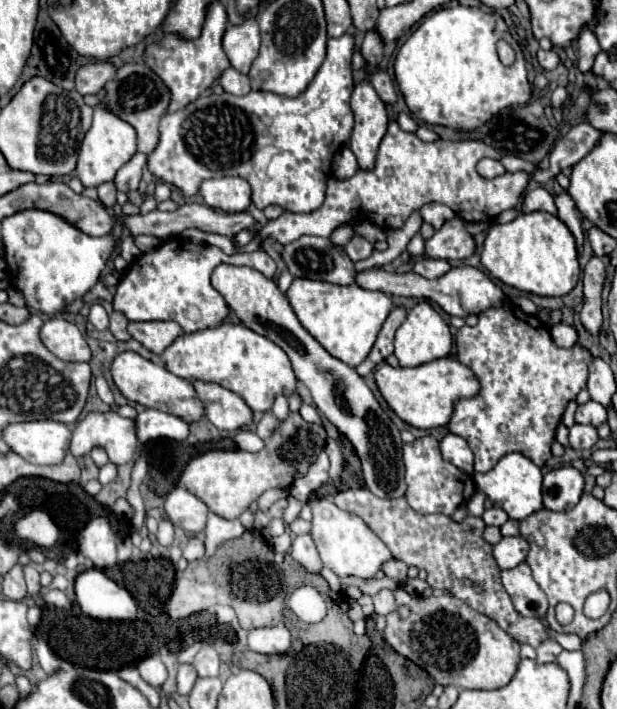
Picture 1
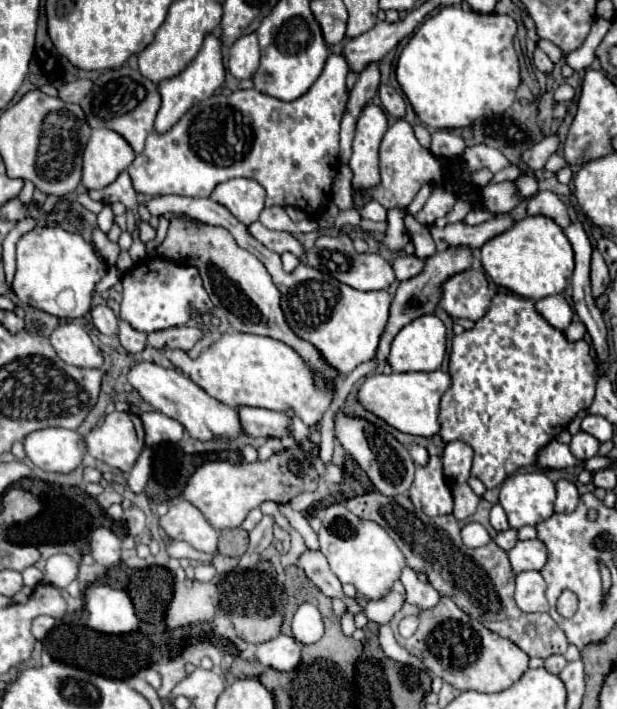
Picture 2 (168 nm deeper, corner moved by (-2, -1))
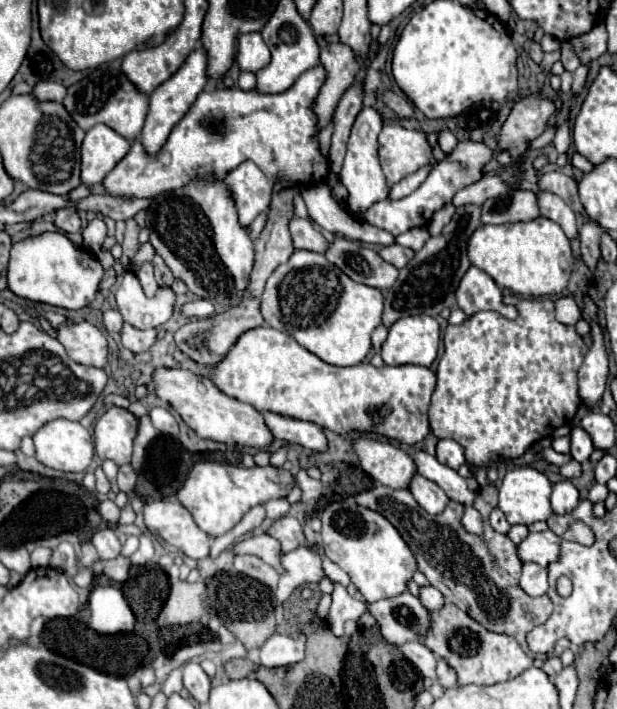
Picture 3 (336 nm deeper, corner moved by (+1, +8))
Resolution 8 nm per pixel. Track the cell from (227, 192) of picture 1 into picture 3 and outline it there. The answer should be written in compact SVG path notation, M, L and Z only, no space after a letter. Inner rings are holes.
M245 160L235 170L231 170L225 176L225 182L233 192L241 226L249 228L249 224L269 208L273 184L251 160Z

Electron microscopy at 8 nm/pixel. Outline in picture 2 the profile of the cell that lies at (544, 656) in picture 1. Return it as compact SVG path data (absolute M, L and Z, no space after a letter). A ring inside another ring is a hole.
M550 655L550 657L544 659L544 667L546 667L546 671L550 671L550 673L560 673L560 671L564 669L564 665L566 665L564 655Z

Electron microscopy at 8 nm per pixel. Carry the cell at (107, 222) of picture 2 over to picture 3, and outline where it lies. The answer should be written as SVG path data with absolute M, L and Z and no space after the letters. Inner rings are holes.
M97 218L97 220L89 222L81 234L83 234L83 248L85 250L99 250L105 236L107 236L107 228L105 228L103 220Z

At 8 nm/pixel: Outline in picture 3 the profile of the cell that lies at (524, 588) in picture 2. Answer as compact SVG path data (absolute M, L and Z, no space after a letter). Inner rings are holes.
M525 564L521 576L521 588L529 596L541 596L547 592L547 568L539 564Z

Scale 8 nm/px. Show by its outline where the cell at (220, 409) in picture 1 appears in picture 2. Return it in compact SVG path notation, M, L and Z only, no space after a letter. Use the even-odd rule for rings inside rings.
M236 407L240 427L250 437L282 437L290 419L284 413L268 411L260 407Z

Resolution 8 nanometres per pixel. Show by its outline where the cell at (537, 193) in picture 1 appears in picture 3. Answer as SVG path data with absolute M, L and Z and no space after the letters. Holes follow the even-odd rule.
M539 192L537 198L539 198L541 216L557 222L569 240L577 238L577 216L575 216L575 212L559 196L555 196L551 192Z

